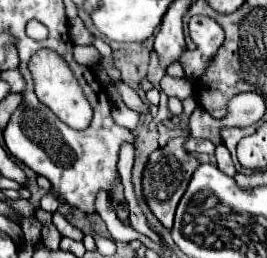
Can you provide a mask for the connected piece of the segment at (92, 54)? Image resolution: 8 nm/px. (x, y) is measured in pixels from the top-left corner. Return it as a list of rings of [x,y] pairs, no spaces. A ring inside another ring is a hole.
[[[76,45],[76,47],[74,47],[74,59],[76,59],[78,63],[90,67],[92,61],[98,61],[98,59],[100,59],[100,53],[96,51],[94,45]]]

